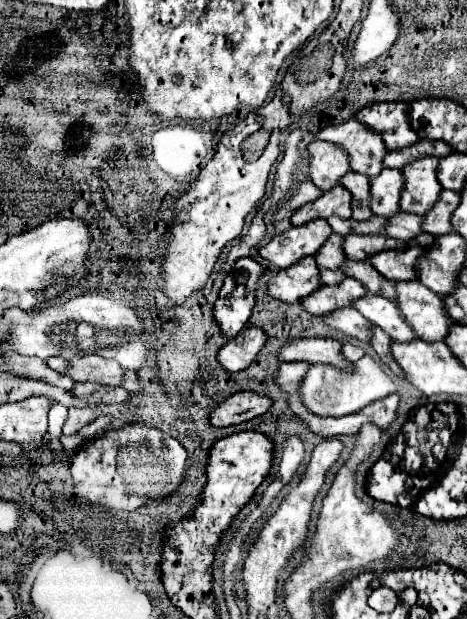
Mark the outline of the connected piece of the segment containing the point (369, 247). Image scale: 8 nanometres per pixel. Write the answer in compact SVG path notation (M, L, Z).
M348 234L344 238L344 252L350 260L356 262L366 262L370 260L376 252L384 250L404 250L406 244L392 240L390 236L358 236L358 234Z

